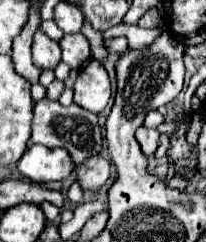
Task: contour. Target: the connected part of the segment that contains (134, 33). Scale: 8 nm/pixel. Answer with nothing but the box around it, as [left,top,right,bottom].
[102,23,162,50]

